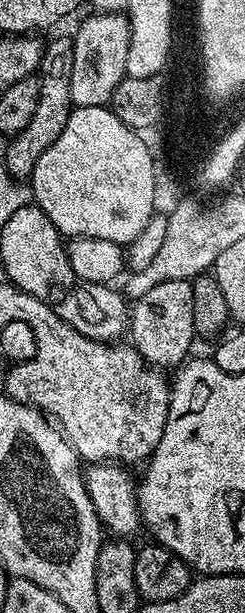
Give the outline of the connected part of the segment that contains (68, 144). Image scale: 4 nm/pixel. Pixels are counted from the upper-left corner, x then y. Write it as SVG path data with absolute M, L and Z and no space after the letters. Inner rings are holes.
M78 106L70 112L58 140L38 156L30 194L69 239L94 236L127 244L155 214L153 165L146 147L108 106Z

